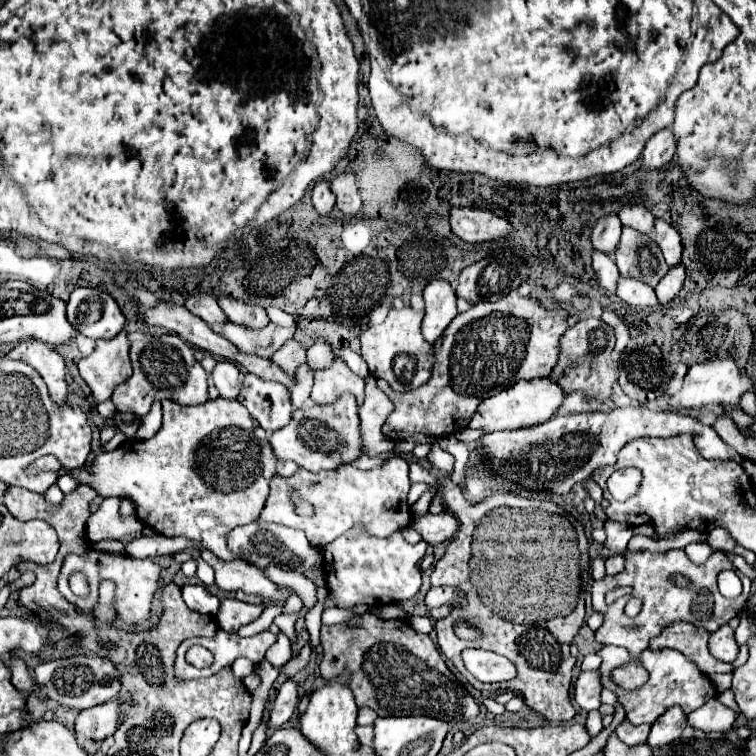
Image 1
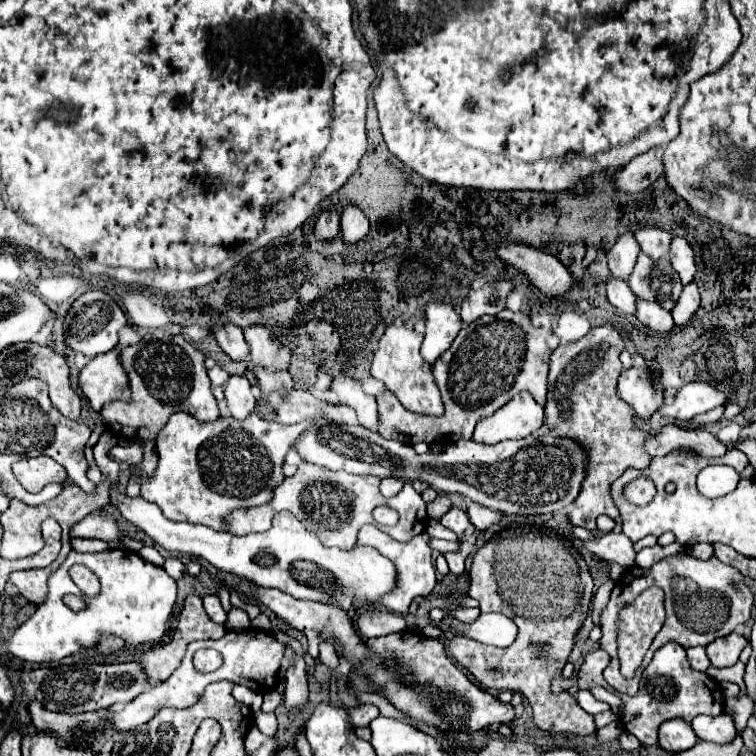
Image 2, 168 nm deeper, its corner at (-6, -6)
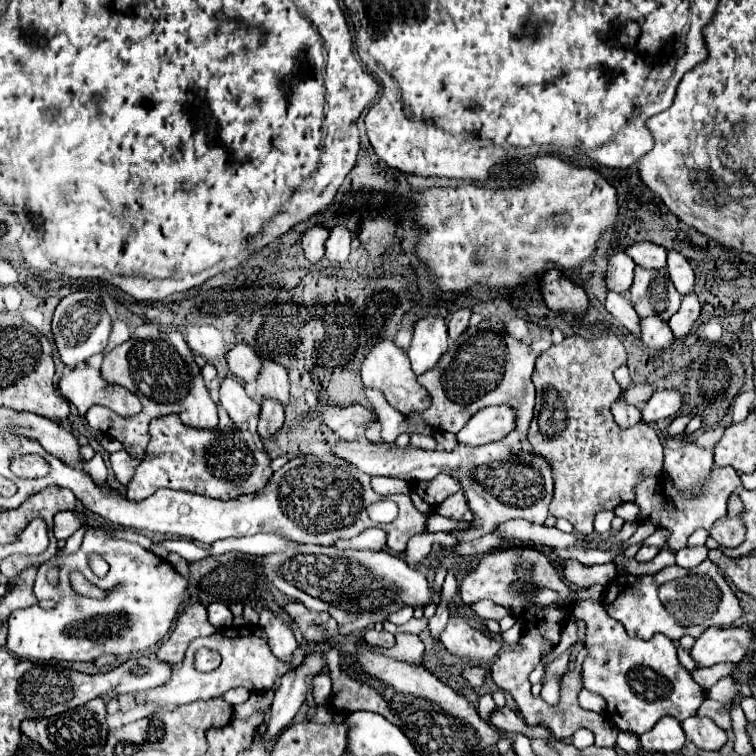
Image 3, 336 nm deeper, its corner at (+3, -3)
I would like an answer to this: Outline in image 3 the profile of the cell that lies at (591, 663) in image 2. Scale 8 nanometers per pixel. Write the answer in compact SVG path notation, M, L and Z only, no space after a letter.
M577 602L571 604L571 620L587 622L587 640L589 650L583 662L583 686L589 692L595 692L605 698L607 714L605 718L619 730L643 734L663 716L673 716L683 722L689 716L695 716L699 704L703 702L703 688L691 678L691 674L679 664L675 644L657 634L651 640L629 638L623 624L611 620L603 612L599 602Z

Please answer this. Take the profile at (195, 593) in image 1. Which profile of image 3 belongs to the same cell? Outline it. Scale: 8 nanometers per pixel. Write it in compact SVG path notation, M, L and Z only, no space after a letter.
M209 604L207 612L209 612L209 622L215 628L229 628L233 622L233 614L231 614L229 606L225 606L225 604Z

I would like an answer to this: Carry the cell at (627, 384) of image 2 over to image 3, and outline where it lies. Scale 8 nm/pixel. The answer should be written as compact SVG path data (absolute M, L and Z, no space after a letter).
M621 400L613 402L611 406L611 412L615 416L615 422L621 426L621 428L629 428L629 426L635 426L637 422L641 422L641 410L635 408L635 406L629 406Z

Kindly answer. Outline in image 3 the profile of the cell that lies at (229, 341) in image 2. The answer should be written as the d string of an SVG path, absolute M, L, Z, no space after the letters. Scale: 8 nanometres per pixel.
M235 344L227 354L227 362L231 372L245 382L255 382L263 368L261 358L247 344Z

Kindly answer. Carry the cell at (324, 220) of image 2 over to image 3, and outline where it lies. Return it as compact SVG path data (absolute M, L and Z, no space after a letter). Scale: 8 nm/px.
M313 226L303 234L303 252L311 264L317 264L323 258L323 254L325 254L323 244L325 244L327 236L329 236L329 230L323 226Z

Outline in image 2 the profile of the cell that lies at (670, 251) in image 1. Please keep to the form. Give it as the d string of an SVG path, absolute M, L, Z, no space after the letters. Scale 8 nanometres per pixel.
M674 237L670 243L670 261L672 267L678 271L682 285L690 283L694 279L696 273L696 265L694 265L694 253L688 245L688 241L684 237Z

